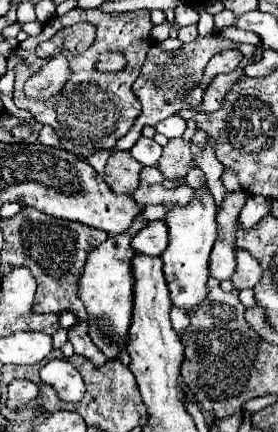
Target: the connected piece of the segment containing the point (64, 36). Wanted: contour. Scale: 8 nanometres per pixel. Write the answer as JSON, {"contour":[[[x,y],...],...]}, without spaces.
{"contour":[[[89,22],[76,23],[76,25],[64,27],[52,39],[44,41],[36,49],[36,55],[42,59],[50,59],[52,55],[56,55],[60,51],[70,51],[72,55],[78,55],[92,45],[95,37],[96,27],[94,25]]]}

